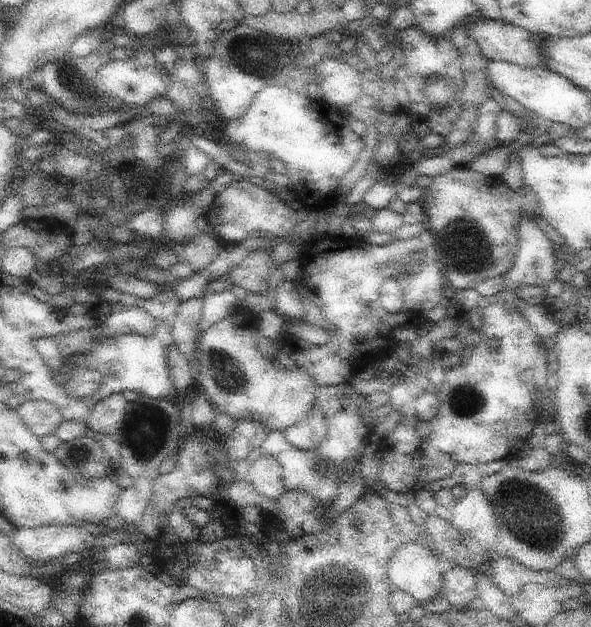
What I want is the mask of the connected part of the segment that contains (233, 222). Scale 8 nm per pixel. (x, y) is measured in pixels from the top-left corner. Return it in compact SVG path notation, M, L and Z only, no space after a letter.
M243 178L240 181L233 181L227 190L216 194L203 219L211 224L222 242L239 243L252 234L266 234L282 241L282 238L298 224L301 217L301 213L292 209L257 181Z

